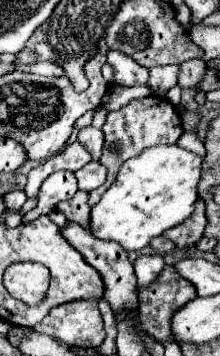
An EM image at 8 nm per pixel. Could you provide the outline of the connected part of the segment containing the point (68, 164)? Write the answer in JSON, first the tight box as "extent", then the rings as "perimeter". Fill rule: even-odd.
{"extent":[25,142,91,198],"perimeter":[[[79,142],[67,144],[59,154],[47,158],[45,162],[41,162],[39,166],[35,166],[35,168],[29,172],[29,180],[27,180],[27,186],[25,186],[27,198],[37,198],[43,180],[45,180],[47,176],[51,176],[53,172],[57,172],[57,170],[75,172],[75,170],[79,170],[81,166],[85,166],[89,160],[91,160],[89,152],[87,152]]]}

